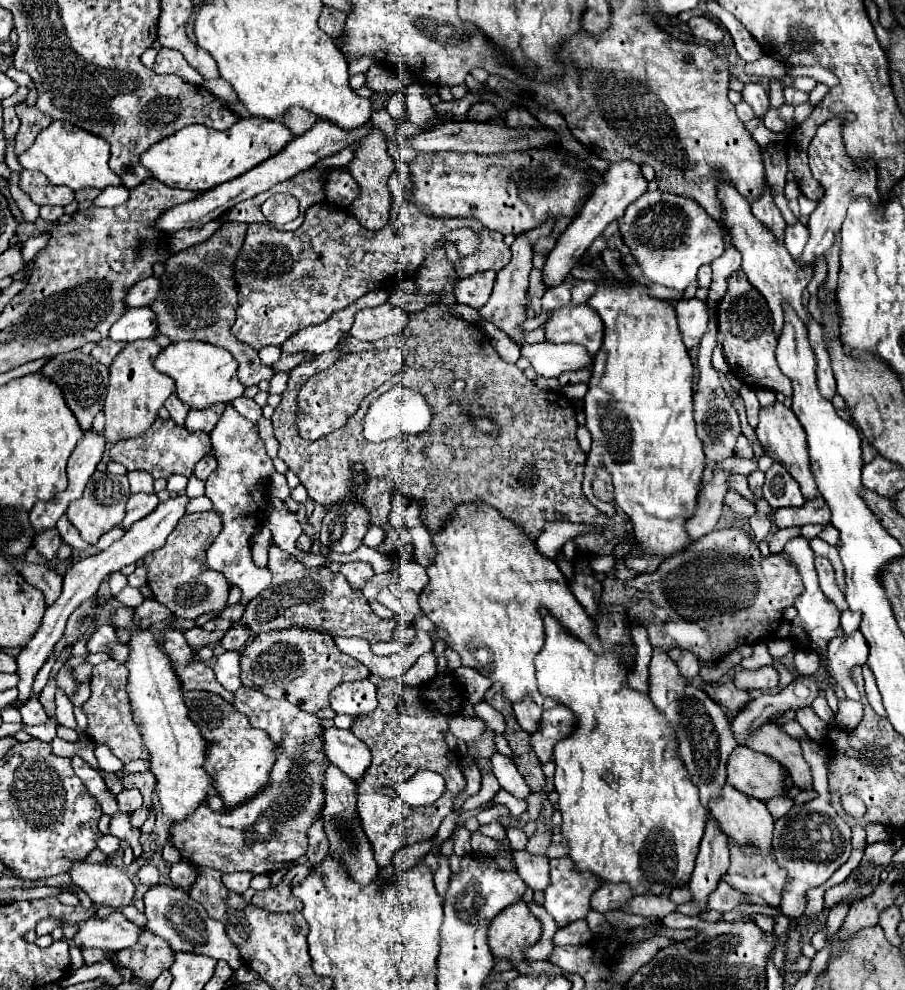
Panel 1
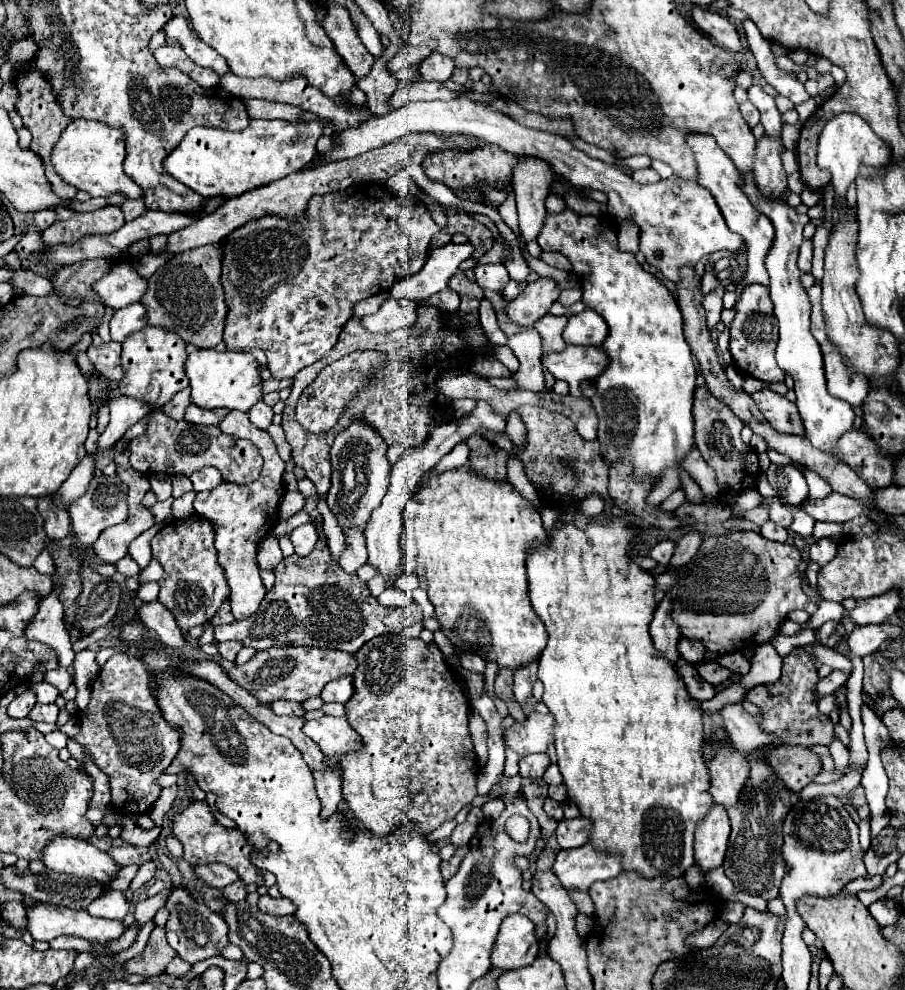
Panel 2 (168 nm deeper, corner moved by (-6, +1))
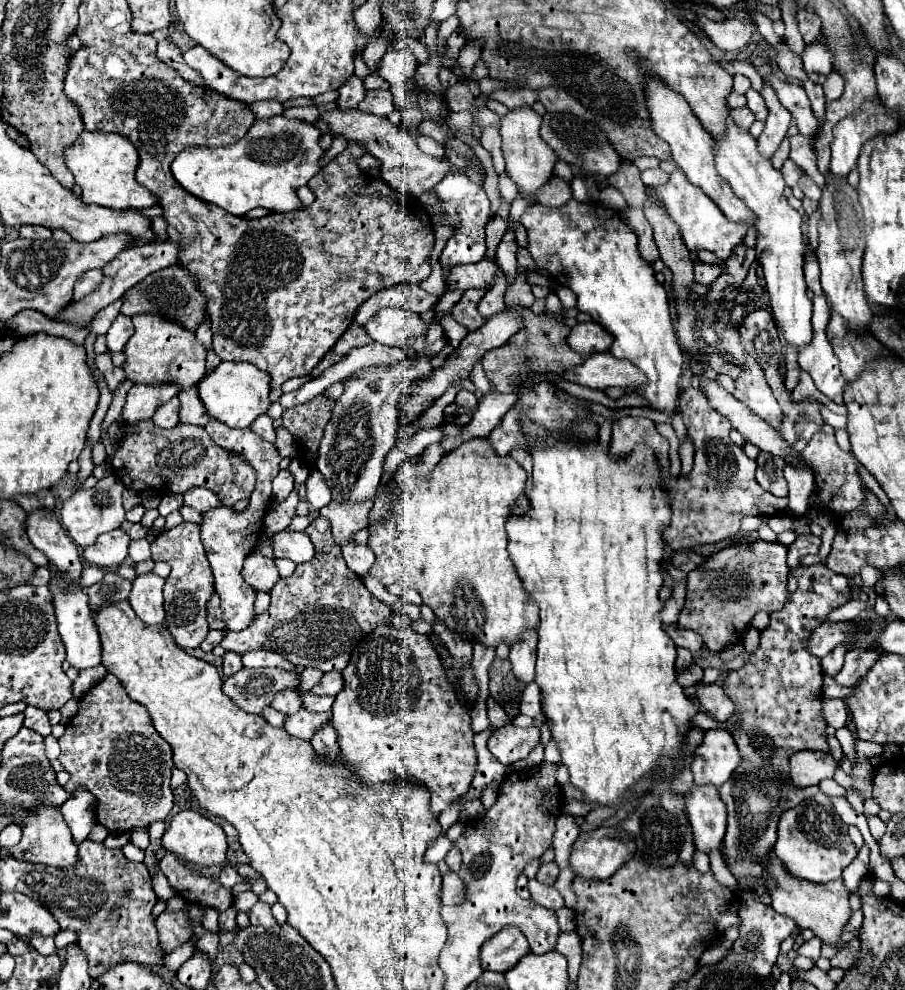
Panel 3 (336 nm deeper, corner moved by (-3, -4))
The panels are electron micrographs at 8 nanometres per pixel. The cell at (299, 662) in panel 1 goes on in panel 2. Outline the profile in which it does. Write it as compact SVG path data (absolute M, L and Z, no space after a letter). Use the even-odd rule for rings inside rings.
M271 647L265 651L259 651L253 659L249 659L243 665L233 665L229 671L229 677L241 685L245 691L249 691L253 697L257 697L261 703L271 703L277 699L293 699L303 701L307 697L319 695L321 689L343 675L353 675L357 667L355 655L341 653L341 651L327 651L317 647Z

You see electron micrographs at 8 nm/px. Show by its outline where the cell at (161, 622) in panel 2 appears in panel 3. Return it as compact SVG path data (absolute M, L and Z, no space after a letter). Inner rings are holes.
M142 574L136 576L132 582L132 592L130 592L130 604L136 616L146 624L146 626L164 626L166 624L166 612L164 612L164 600L162 600L162 586L164 578L156 574Z

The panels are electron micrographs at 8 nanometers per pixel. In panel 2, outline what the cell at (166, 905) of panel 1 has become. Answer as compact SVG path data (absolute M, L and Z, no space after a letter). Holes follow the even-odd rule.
M179 887L179 889L173 889L173 893L169 895L165 907L169 909L169 921L167 921L167 941L169 945L177 951L177 955L195 965L197 961L203 961L207 957L215 957L215 955L221 955L221 949L229 943L227 939L227 923L223 917L215 915L213 911L207 909L207 905L201 905L201 903L195 903L187 889Z

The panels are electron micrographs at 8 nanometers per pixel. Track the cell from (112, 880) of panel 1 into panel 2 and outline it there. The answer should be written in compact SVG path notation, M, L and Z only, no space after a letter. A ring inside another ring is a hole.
M69 835L51 837L41 853L41 861L47 869L77 877L93 877L103 885L109 885L119 871L105 851L99 851L85 839Z

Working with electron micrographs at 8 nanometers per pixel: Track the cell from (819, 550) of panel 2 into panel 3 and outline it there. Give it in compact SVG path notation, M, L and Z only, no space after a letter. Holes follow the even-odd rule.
M808 534L808 536L798 536L792 546L788 546L788 560L798 562L800 556L804 554L818 554L820 550L820 538Z

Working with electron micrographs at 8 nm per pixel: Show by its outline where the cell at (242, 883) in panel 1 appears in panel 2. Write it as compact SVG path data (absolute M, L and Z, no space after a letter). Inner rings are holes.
M239 879L239 881L235 881L233 885L225 887L225 889L223 889L223 895L225 895L225 899L227 899L227 901L231 901L231 903L239 903L239 901L243 901L243 899L245 899L247 889L245 889L243 881Z

